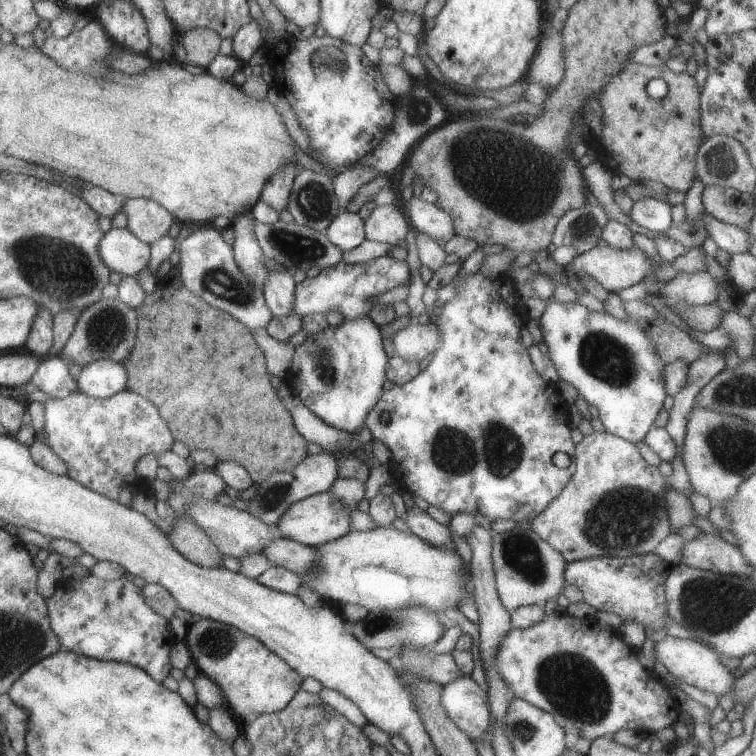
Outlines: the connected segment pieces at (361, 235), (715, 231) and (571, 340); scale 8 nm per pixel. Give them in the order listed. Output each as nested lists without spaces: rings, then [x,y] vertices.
[[[343,210],[332,221],[326,233],[330,242],[338,246],[343,252],[358,248],[367,239],[365,220],[359,213],[350,213],[347,210]]]
[[[706,211],[704,213],[704,222],[706,222],[706,228],[708,228],[707,233],[714,239],[720,249],[730,254],[748,252],[748,246],[750,246],[753,239],[748,231],[734,225],[728,225],[714,218]]]
[[[554,301],[546,305],[540,317],[543,342],[549,350],[562,381],[578,390],[589,405],[599,410],[599,419],[609,433],[625,438],[634,444],[644,441],[646,433],[653,427],[658,412],[662,410],[664,398],[668,395],[664,384],[664,362],[658,356],[652,340],[640,328],[634,318],[624,322],[609,313],[589,310],[578,302],[561,303]]]

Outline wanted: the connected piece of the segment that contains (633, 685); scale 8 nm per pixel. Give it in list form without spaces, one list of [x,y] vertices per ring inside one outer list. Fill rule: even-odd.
[[[566,612],[556,616],[545,614],[541,622],[526,629],[512,627],[498,646],[496,668],[514,696],[552,715],[565,734],[592,742],[628,728],[650,735],[668,726],[679,727],[682,709],[674,691],[652,669],[643,666],[638,655],[639,652],[626,644],[618,630],[604,627],[596,617],[578,619]]]

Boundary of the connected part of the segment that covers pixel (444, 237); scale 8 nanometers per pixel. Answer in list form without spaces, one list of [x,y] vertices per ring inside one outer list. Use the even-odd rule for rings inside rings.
[[[412,196],[407,207],[408,217],[417,232],[427,234],[441,243],[448,242],[456,235],[450,214],[436,203],[427,202],[420,196]]]

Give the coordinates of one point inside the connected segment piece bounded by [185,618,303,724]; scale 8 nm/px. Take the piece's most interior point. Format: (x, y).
(255, 681)

